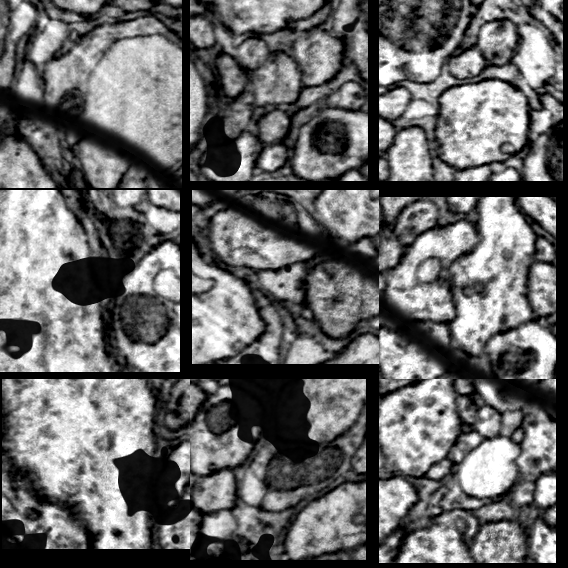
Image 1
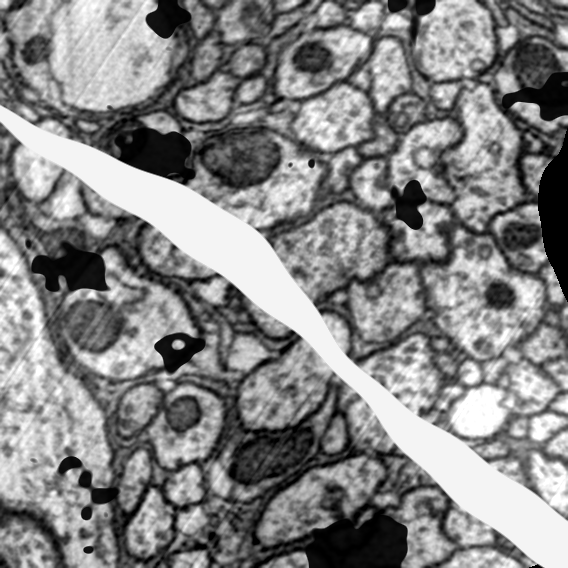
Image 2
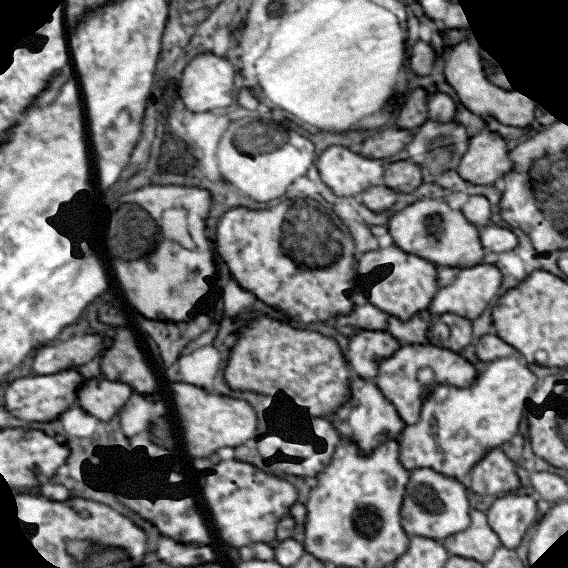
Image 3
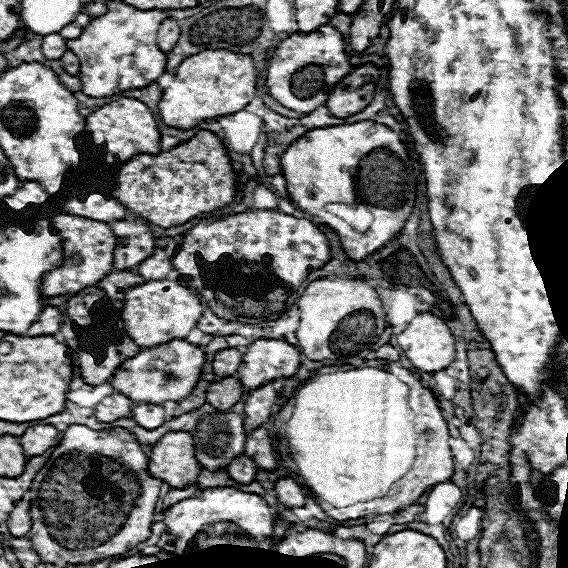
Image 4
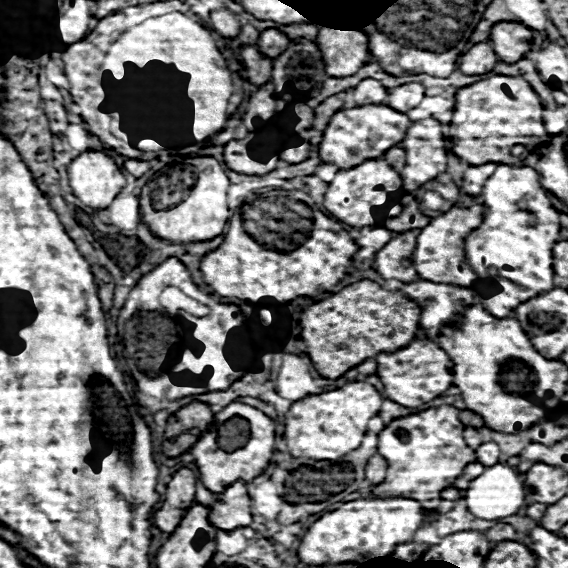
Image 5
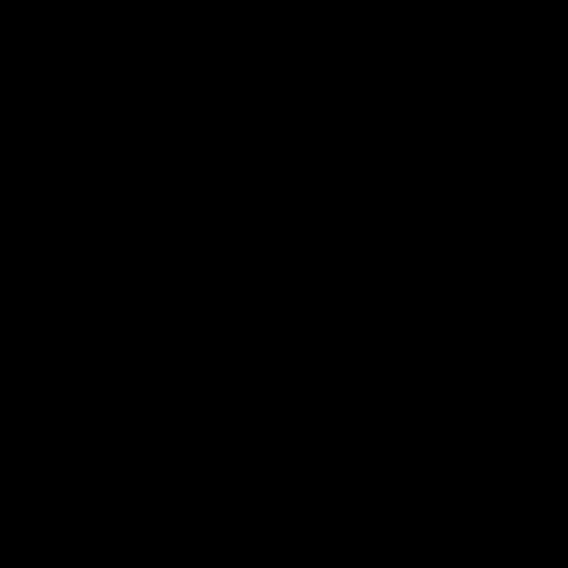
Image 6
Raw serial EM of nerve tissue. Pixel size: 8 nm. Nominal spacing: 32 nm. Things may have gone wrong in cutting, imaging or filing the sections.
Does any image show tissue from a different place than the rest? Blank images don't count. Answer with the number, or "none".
none

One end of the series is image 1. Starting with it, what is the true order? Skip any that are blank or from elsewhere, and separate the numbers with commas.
1, 2, 3, 4, 5

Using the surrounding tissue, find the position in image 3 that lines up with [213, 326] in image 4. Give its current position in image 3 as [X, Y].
[364, 235]

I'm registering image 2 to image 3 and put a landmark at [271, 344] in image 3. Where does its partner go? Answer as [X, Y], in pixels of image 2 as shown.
[301, 251]

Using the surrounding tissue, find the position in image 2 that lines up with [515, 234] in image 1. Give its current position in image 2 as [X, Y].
[499, 130]

